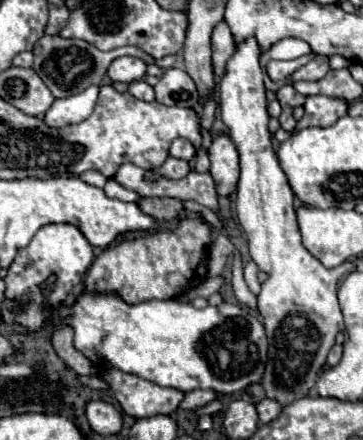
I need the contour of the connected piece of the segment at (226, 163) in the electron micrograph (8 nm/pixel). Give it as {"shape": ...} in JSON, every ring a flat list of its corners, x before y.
{"shape":[[215,135,209,147,211,175,217,185,219,195,231,195,239,181,239,153,229,135]]}

